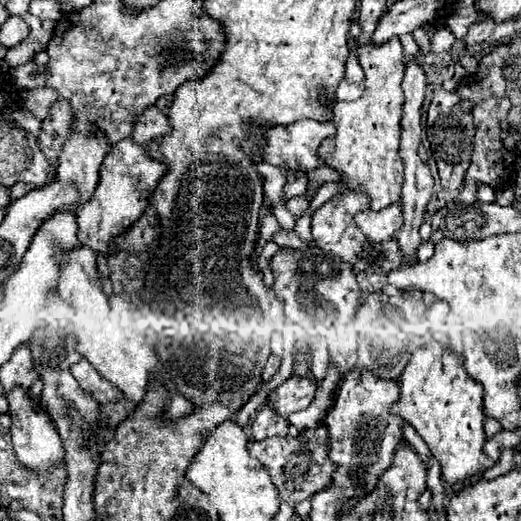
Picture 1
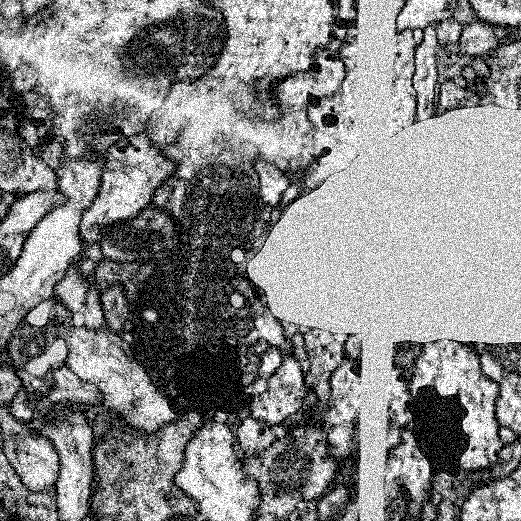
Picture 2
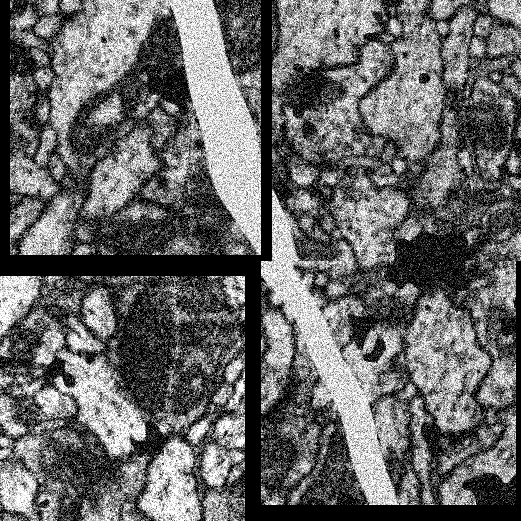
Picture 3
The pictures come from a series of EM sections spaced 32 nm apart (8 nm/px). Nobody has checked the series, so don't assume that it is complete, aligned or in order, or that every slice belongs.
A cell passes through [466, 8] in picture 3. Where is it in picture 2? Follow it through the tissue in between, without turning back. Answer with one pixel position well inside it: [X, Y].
[424, 81]

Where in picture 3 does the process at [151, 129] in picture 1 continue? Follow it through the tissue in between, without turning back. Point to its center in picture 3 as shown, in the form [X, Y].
[166, 127]

